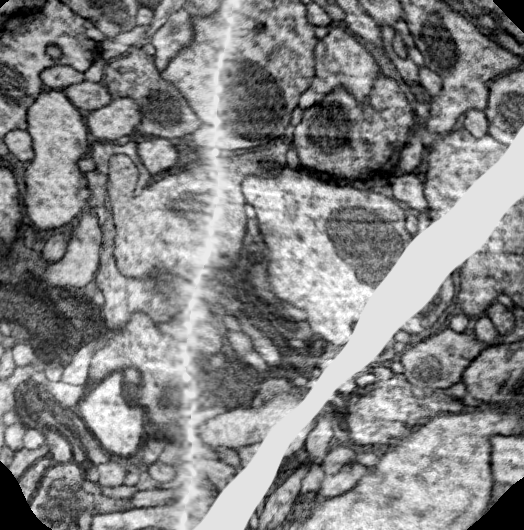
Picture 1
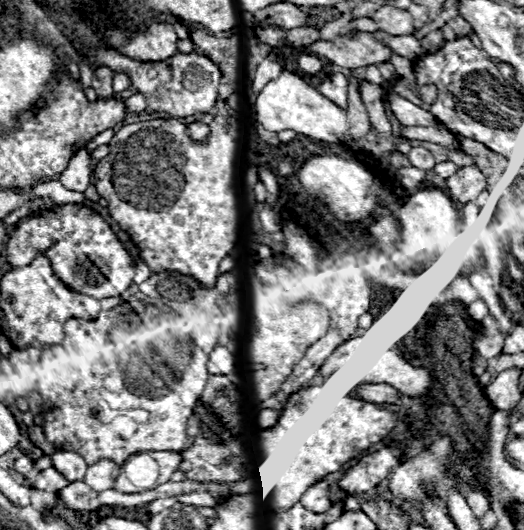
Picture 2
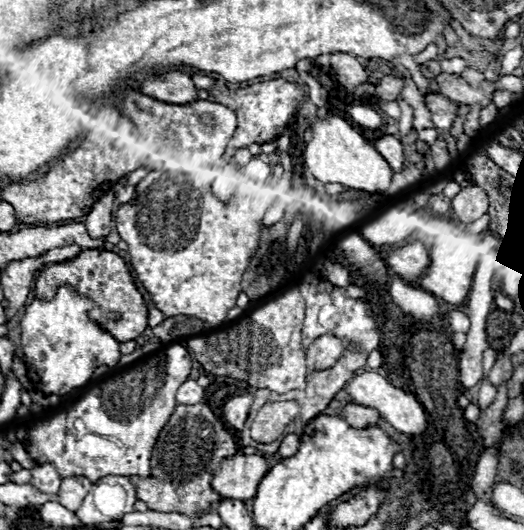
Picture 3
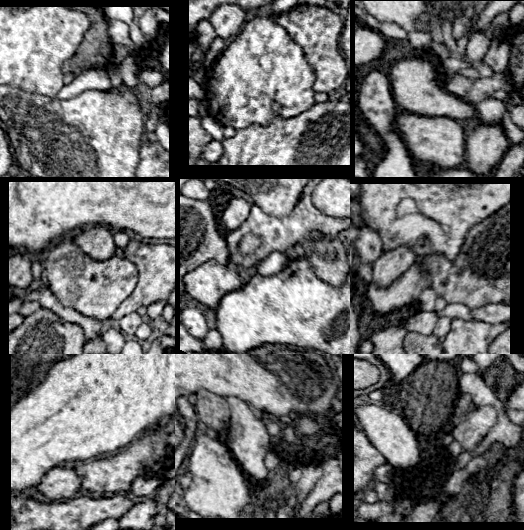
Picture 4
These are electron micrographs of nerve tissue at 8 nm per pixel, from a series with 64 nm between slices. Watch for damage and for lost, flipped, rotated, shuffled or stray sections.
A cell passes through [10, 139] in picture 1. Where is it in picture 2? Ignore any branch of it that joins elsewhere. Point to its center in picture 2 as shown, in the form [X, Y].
[317, 500]

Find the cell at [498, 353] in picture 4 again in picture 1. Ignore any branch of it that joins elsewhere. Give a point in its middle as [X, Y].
[55, 76]

